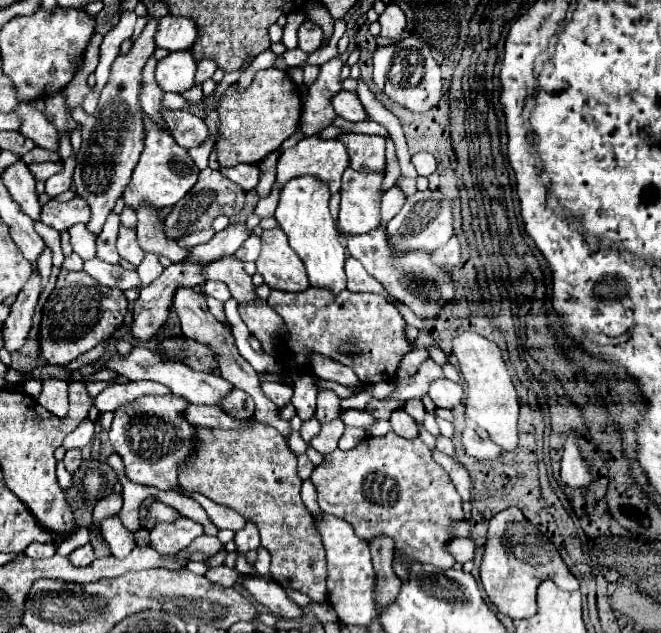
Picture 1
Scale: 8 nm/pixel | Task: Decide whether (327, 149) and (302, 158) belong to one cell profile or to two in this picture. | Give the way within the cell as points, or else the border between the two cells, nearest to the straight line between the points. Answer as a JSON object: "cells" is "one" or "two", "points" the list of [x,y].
{"cells":"one","points":[[314,156]]}

